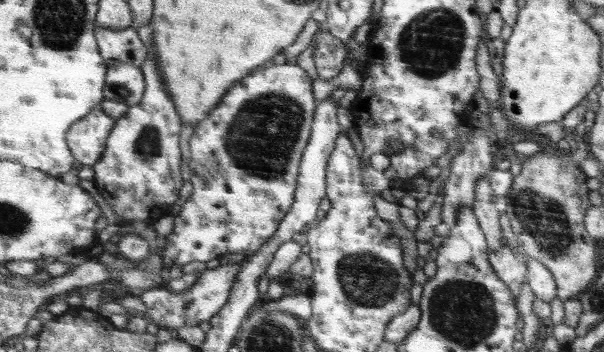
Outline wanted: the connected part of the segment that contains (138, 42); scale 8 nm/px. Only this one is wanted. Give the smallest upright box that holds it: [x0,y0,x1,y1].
[97,27,147,68]

